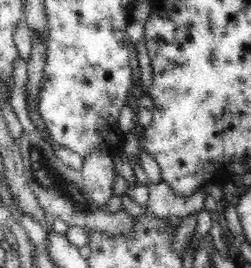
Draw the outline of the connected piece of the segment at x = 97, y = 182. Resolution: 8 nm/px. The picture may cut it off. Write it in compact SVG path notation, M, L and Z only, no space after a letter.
M90 153L90 156L83 160L81 174L85 188L97 206L105 204L107 199L114 196L112 186L117 173L113 158L106 153Z

